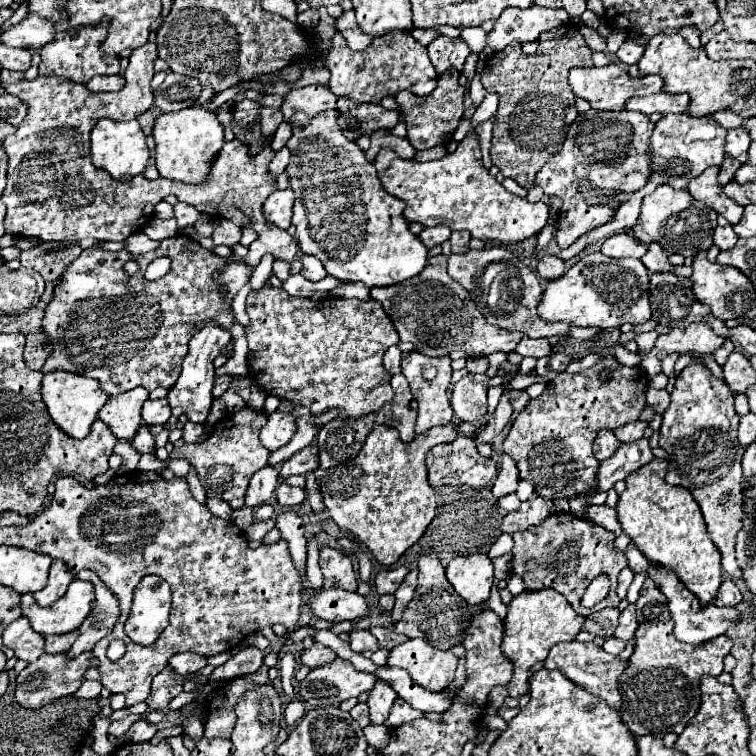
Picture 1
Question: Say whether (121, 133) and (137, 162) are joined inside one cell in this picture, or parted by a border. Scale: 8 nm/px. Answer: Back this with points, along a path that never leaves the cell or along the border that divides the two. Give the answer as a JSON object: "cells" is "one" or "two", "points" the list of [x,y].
{"cells":"one","points":[[129,148]]}

